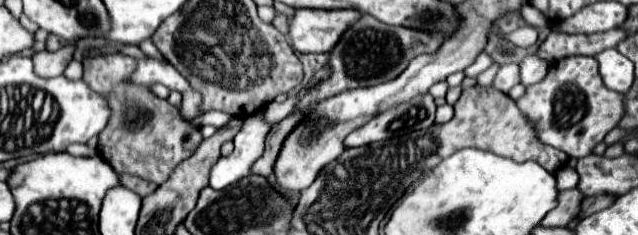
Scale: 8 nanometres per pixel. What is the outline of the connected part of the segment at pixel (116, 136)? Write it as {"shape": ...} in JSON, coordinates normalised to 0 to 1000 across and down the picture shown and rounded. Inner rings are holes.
{"shape":[[[154,226],[132,243],[132,345],[154,396],[169,413],[176,498],[169,540],[157,566],[157,660],[176,694],[185,736],[213,745],[226,770],[254,787],[263,770],[276,702],[295,677],[313,617],[317,574],[298,540],[285,489],[257,421],[248,421],[238,387],[207,362],[197,336],[213,294],[213,260],[191,226]]]}

